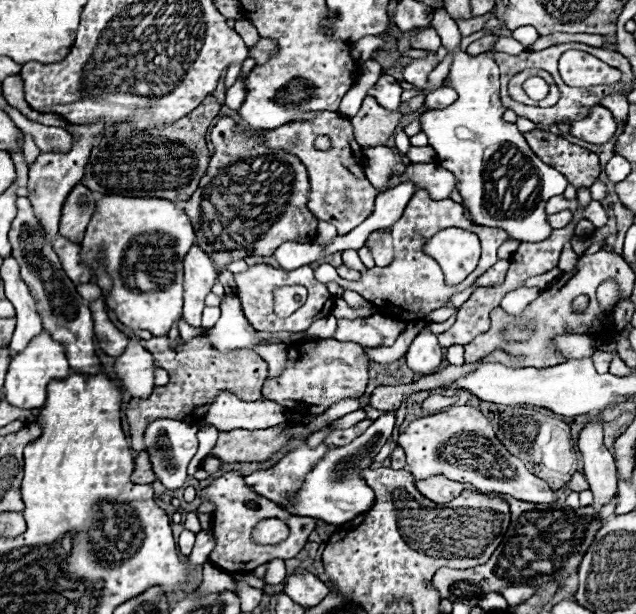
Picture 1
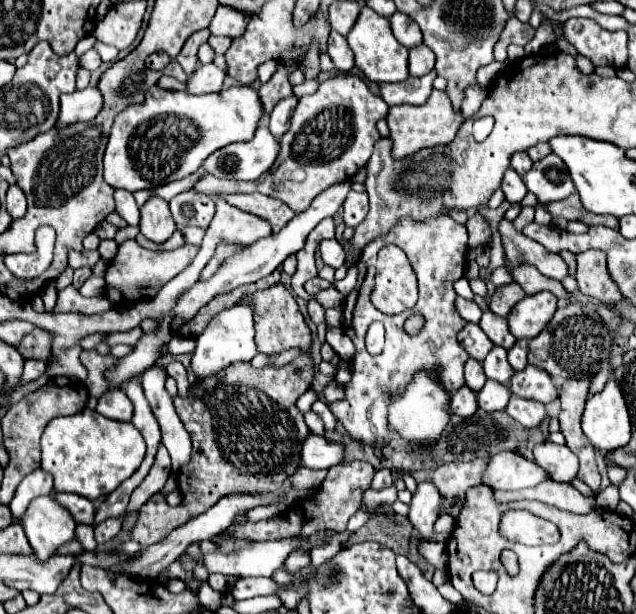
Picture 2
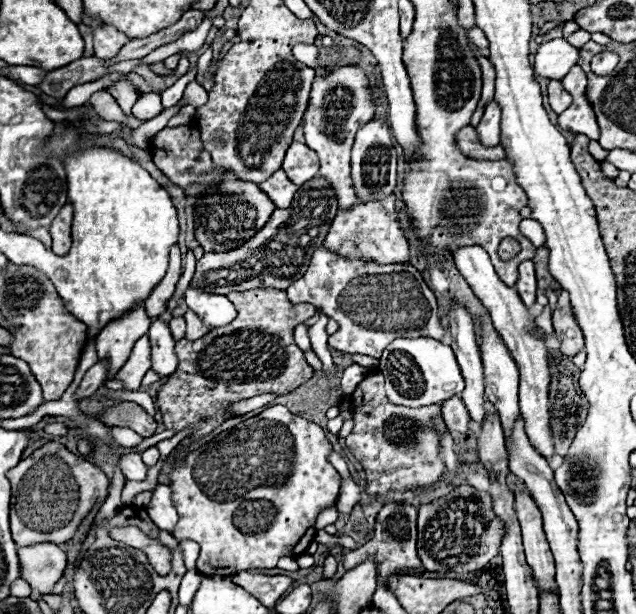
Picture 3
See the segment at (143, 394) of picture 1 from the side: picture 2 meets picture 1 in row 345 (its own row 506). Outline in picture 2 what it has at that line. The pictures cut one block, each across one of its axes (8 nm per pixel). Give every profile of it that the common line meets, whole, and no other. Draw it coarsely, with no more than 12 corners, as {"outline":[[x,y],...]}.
{"outline":[[160,444],[148,476],[132,492],[128,512],[160,492],[170,476],[170,456]]}

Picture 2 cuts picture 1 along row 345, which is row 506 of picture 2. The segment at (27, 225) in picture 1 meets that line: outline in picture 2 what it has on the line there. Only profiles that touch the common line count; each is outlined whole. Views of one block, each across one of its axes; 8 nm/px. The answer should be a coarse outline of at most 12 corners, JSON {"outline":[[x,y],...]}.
{"outline":[[54,492],[76,522],[92,524],[94,504],[76,494]]}

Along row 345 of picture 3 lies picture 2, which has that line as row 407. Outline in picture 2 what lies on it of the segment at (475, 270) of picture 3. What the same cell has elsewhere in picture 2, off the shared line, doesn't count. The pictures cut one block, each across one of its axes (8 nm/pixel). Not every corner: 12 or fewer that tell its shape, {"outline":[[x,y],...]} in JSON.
{"outline":[[512,396],[506,414],[536,428],[546,410],[540,402]]}

